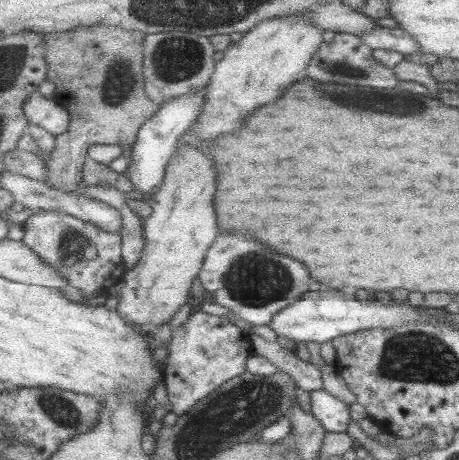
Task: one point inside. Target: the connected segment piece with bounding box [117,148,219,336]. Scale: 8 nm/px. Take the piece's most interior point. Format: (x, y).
(181, 227)

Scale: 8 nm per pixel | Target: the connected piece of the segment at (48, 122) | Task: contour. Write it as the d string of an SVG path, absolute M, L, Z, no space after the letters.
M41 92L31 94L25 104L25 119L59 136L69 130L71 112L56 102L49 100Z

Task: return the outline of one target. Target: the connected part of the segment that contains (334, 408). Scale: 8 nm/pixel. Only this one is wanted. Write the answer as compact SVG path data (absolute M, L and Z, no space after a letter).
M320 388L310 392L310 404L310 414L316 416L329 432L347 432L352 421L347 403Z

